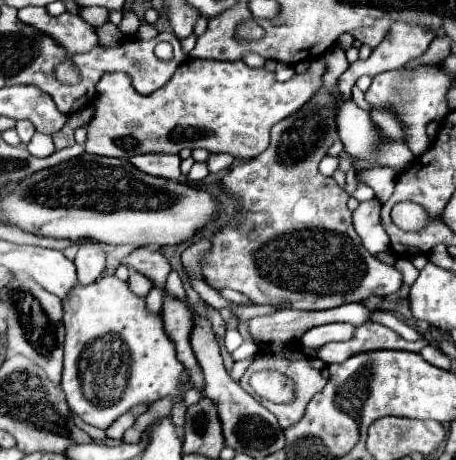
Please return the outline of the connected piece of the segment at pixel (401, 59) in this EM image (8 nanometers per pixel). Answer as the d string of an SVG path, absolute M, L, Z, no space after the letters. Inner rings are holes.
M393 23L393 27L389 27L385 39L373 49L371 57L365 59L365 61L355 61L349 65L349 69L341 75L339 79L339 91L341 95L345 97L351 97L351 87L355 85L355 81L361 77L361 75L369 75L369 77L375 77L377 73L381 71L391 71L391 69L401 69L403 65L407 65L409 61L417 59L427 47L429 43L435 39L433 31L429 31L429 27L421 27L421 25L415 25L415 23Z

